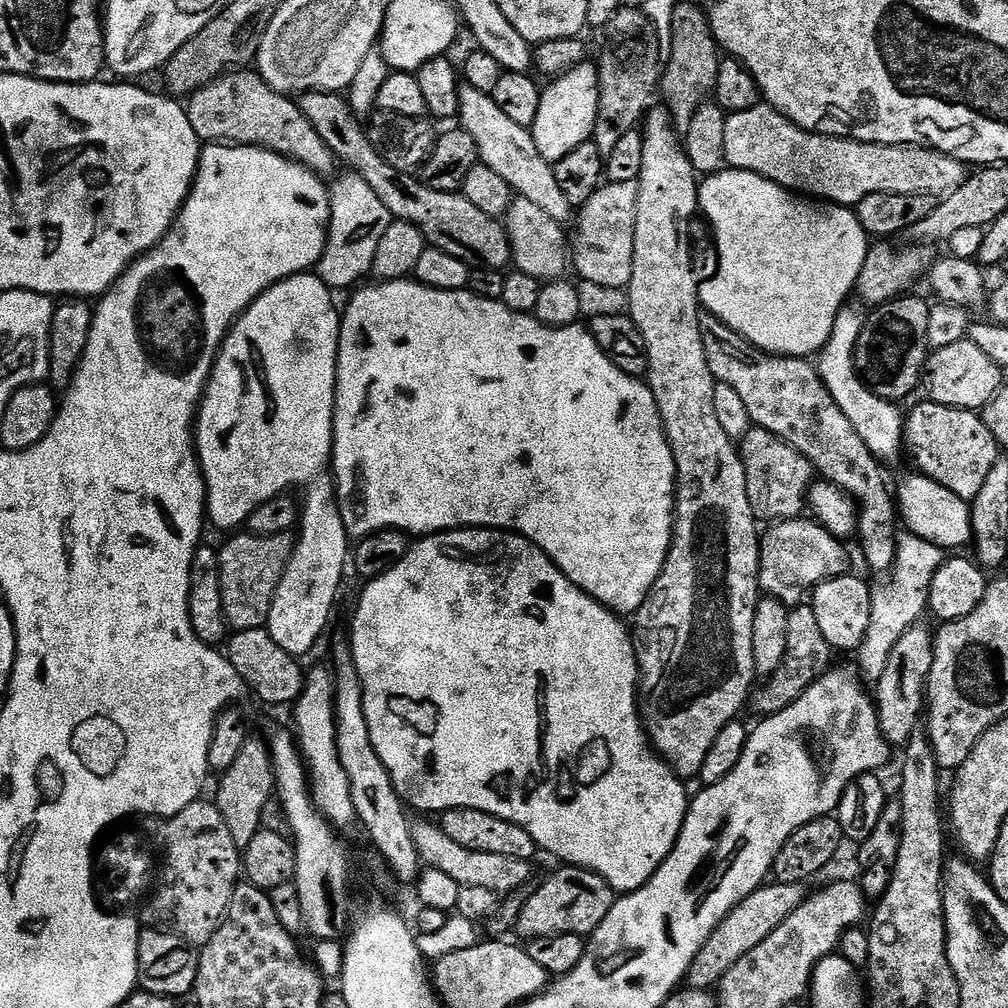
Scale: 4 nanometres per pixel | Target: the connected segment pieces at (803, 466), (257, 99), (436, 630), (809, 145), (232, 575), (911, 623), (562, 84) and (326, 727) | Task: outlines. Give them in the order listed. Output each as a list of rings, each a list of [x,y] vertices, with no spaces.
[[[755,426],[739,441],[738,451],[746,470],[746,494],[750,498],[750,510],[757,521],[779,522],[805,515],[814,469],[802,453],[794,450],[794,446],[782,438],[770,434],[770,430]]]
[[[237,70],[227,72],[205,88],[200,88],[192,96],[187,97],[186,111],[190,118],[190,126],[194,126],[194,134],[202,142],[223,142],[228,146],[255,146],[269,148],[289,160],[298,160],[315,170],[321,177],[328,175],[338,167],[338,161],[331,150],[318,138],[318,130],[310,126],[310,118],[302,114],[299,103],[291,95],[275,92],[255,70]]]
[[[454,528],[451,532],[433,532],[430,536],[417,539],[411,545],[406,554],[390,570],[386,570],[381,576],[369,579],[360,596],[360,605],[356,608],[356,644],[354,643],[354,659],[356,672],[360,676],[360,684],[364,687],[364,713],[366,714],[366,726],[370,726],[370,742],[374,742],[374,750],[378,750],[378,758],[390,770],[390,778],[398,790],[400,799],[409,809],[417,808],[420,814],[443,814],[450,808],[469,808],[470,810],[482,810],[486,814],[494,814],[506,822],[514,822],[534,838],[537,849],[549,852],[557,856],[560,862],[577,868],[589,868],[591,872],[597,872],[601,878],[607,880],[608,885],[617,893],[627,894],[637,892],[651,876],[660,869],[660,863],[672,852],[676,840],[680,837],[680,831],[684,825],[684,817],[688,815],[690,807],[690,792],[684,789],[685,781],[676,775],[667,762],[660,757],[659,752],[650,750],[648,733],[644,727],[641,709],[638,707],[638,685],[640,683],[640,664],[636,660],[636,646],[633,633],[623,624],[621,617],[612,609],[598,603],[593,596],[587,596],[548,555],[534,542],[530,542],[519,532],[506,532],[503,528]]]
[[[761,102],[755,108],[734,112],[726,122],[726,158],[729,168],[746,170],[758,174],[775,184],[781,184],[789,192],[803,194],[808,198],[819,198],[824,202],[855,206],[866,198],[866,194],[898,194],[899,196],[943,197],[968,179],[969,169],[961,160],[935,152],[927,146],[914,144],[867,144],[842,136],[825,136],[818,132],[808,132],[794,121],[783,116],[777,108]]]
[[[287,532],[273,536],[232,534],[220,553],[220,577],[222,578],[222,606],[229,629],[241,632],[264,628],[272,609],[272,599],[284,577],[286,566],[292,557],[294,540]]]
[[[907,530],[896,537],[896,563],[893,564],[888,585],[884,592],[873,591],[872,613],[870,614],[870,630],[860,643],[858,672],[865,681],[875,682],[880,679],[882,670],[886,670],[886,662],[890,658],[890,650],[898,646],[898,638],[917,627],[920,615],[925,614],[928,605],[931,582],[946,559],[945,549],[933,544],[926,538],[918,538]]]
[[[585,62],[563,76],[555,77],[549,84],[552,85],[541,91],[538,118],[534,118],[530,131],[534,138],[534,146],[538,146],[538,154],[542,154],[542,158],[550,162],[555,162],[566,158],[570,150],[578,150],[578,146],[593,139],[600,113],[600,70],[595,63]]]
[[[316,668],[307,673],[304,682],[304,692],[294,705],[296,711],[296,728],[294,739],[310,777],[312,798],[324,817],[337,829],[343,830],[347,824],[357,823],[354,798],[350,794],[350,778],[340,760],[340,751],[336,741],[336,690],[337,681],[333,673],[324,668]]]

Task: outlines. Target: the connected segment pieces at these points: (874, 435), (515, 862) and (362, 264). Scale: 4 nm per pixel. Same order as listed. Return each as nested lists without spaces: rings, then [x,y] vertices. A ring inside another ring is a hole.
[[[849,302],[838,314],[837,324],[830,334],[830,338],[826,342],[826,346],[818,354],[818,367],[820,377],[826,386],[826,390],[830,390],[830,394],[834,398],[834,402],[838,402],[838,410],[842,410],[842,414],[846,414],[846,418],[850,418],[850,426],[854,426],[854,430],[858,430],[858,438],[862,438],[862,442],[866,442],[866,446],[877,460],[887,462],[892,460],[899,454],[900,448],[905,447],[904,439],[904,422],[905,413],[899,412],[897,405],[891,400],[883,400],[878,398],[872,391],[864,385],[860,379],[859,372],[856,371],[856,350],[855,331],[844,328],[844,324],[863,325],[866,319],[866,312],[859,303]]]
[[[428,818],[417,819],[412,826],[412,837],[414,846],[418,846],[420,862],[424,868],[442,870],[442,874],[454,878],[461,888],[466,886],[487,886],[490,890],[501,894],[519,892],[525,886],[524,883],[532,876],[533,865],[526,860],[518,858],[502,858],[502,854],[478,854],[474,850],[466,850],[450,838],[435,823],[432,824]]]
[[[352,170],[346,172],[345,176],[330,188],[332,206],[328,223],[328,244],[314,269],[320,281],[333,290],[355,289],[365,279],[363,276],[367,277],[371,273],[378,242],[394,219],[386,210],[386,206],[378,202],[378,194],[374,194],[374,190],[366,184],[363,177]]]

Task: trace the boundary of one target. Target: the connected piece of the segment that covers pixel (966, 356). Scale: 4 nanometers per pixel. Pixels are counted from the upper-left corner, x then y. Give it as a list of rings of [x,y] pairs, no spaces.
[[[967,338],[954,342],[954,346],[935,349],[924,363],[922,377],[923,391],[928,391],[927,399],[934,404],[951,408],[982,410],[998,394],[1002,386],[1001,368],[990,359],[979,346],[974,346]]]

